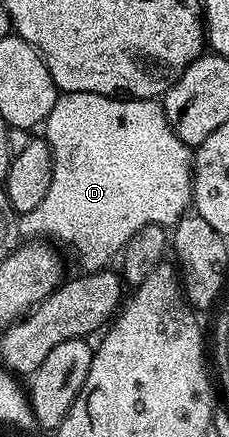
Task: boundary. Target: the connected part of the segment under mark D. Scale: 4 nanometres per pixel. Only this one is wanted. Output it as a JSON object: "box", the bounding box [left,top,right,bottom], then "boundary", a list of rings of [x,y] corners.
{"box":[17,92,193,269],"boundary":[[[68,92],[60,95],[53,106],[45,121],[46,128],[45,139],[51,147],[49,190],[35,209],[18,217],[17,223],[24,237],[42,238],[52,245],[72,244],[79,251],[80,269],[106,269],[110,265],[107,263],[122,253],[125,238],[132,232],[150,224],[174,226],[192,203],[193,152],[171,129],[158,99]]]}

